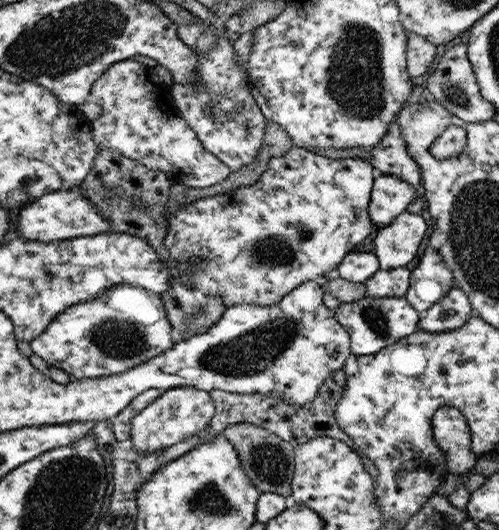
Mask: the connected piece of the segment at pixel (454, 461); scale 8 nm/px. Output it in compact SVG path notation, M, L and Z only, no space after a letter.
M443 406L432 419L435 440L447 455L448 473L464 474L478 460L472 452L472 430L463 412L456 407Z

